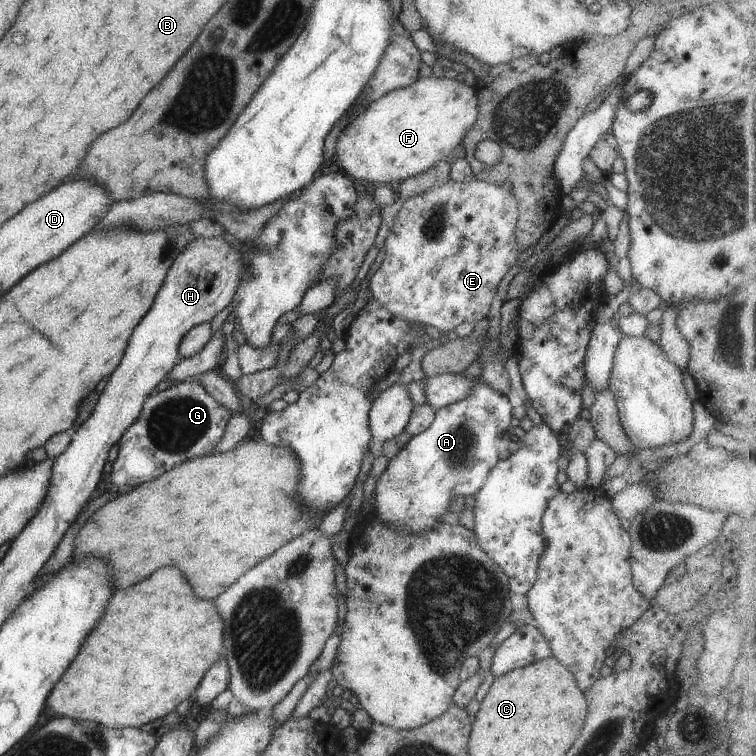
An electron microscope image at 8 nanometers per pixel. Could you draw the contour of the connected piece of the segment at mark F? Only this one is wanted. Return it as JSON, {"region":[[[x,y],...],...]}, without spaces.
{"region":[[[452,75],[441,78],[418,77],[416,82],[403,89],[386,93],[343,129],[336,143],[336,167],[346,172],[355,182],[375,186],[397,185],[407,178],[426,172],[437,162],[451,159],[452,151],[461,144],[478,116],[479,100],[474,87],[459,82]]]}

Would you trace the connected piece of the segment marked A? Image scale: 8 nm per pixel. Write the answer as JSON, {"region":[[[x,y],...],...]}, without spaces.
{"region":[[[474,382],[472,390],[468,392],[468,396],[464,396],[462,400],[449,404],[448,406],[442,407],[435,412],[435,418],[432,424],[417,435],[414,435],[408,444],[405,444],[404,448],[400,449],[400,452],[393,456],[389,460],[389,464],[382,474],[377,478],[377,483],[375,486],[375,510],[376,516],[381,518],[384,524],[393,526],[398,531],[403,531],[404,533],[421,533],[431,529],[433,525],[438,524],[441,521],[441,516],[449,510],[451,507],[451,502],[457,496],[475,496],[475,494],[482,488],[485,480],[488,478],[490,470],[496,466],[500,461],[500,456],[498,455],[499,448],[503,447],[507,442],[509,442],[509,433],[511,430],[511,420],[512,420],[512,406],[510,404],[509,398],[506,394],[500,394],[500,390],[496,388],[490,388],[490,384],[482,382]]]}

